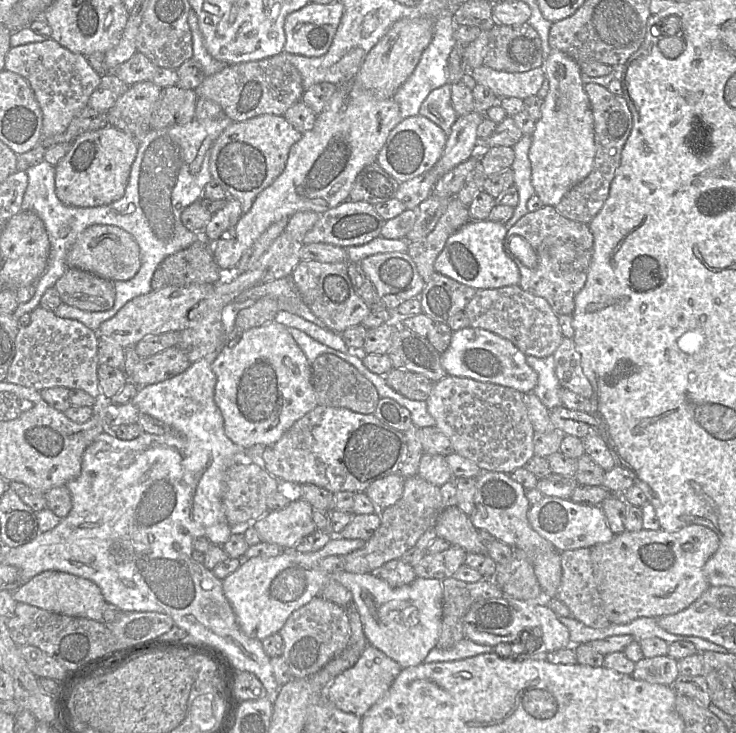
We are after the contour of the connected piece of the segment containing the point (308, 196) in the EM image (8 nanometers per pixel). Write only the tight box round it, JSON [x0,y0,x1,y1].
[210,81,403,270]

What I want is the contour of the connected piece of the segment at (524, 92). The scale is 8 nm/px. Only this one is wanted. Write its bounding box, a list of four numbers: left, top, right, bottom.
[470,65,545,100]

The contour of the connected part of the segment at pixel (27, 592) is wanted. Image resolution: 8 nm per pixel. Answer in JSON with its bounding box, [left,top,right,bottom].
[13,570,105,621]

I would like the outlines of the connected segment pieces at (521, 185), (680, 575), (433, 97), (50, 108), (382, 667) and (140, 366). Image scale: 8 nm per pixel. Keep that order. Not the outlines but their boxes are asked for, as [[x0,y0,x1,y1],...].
[[504,135,536,230],[590,524,719,625],[419,84,458,135],[4,37,101,138],[325,645,402,717],[129,346,190,386]]

